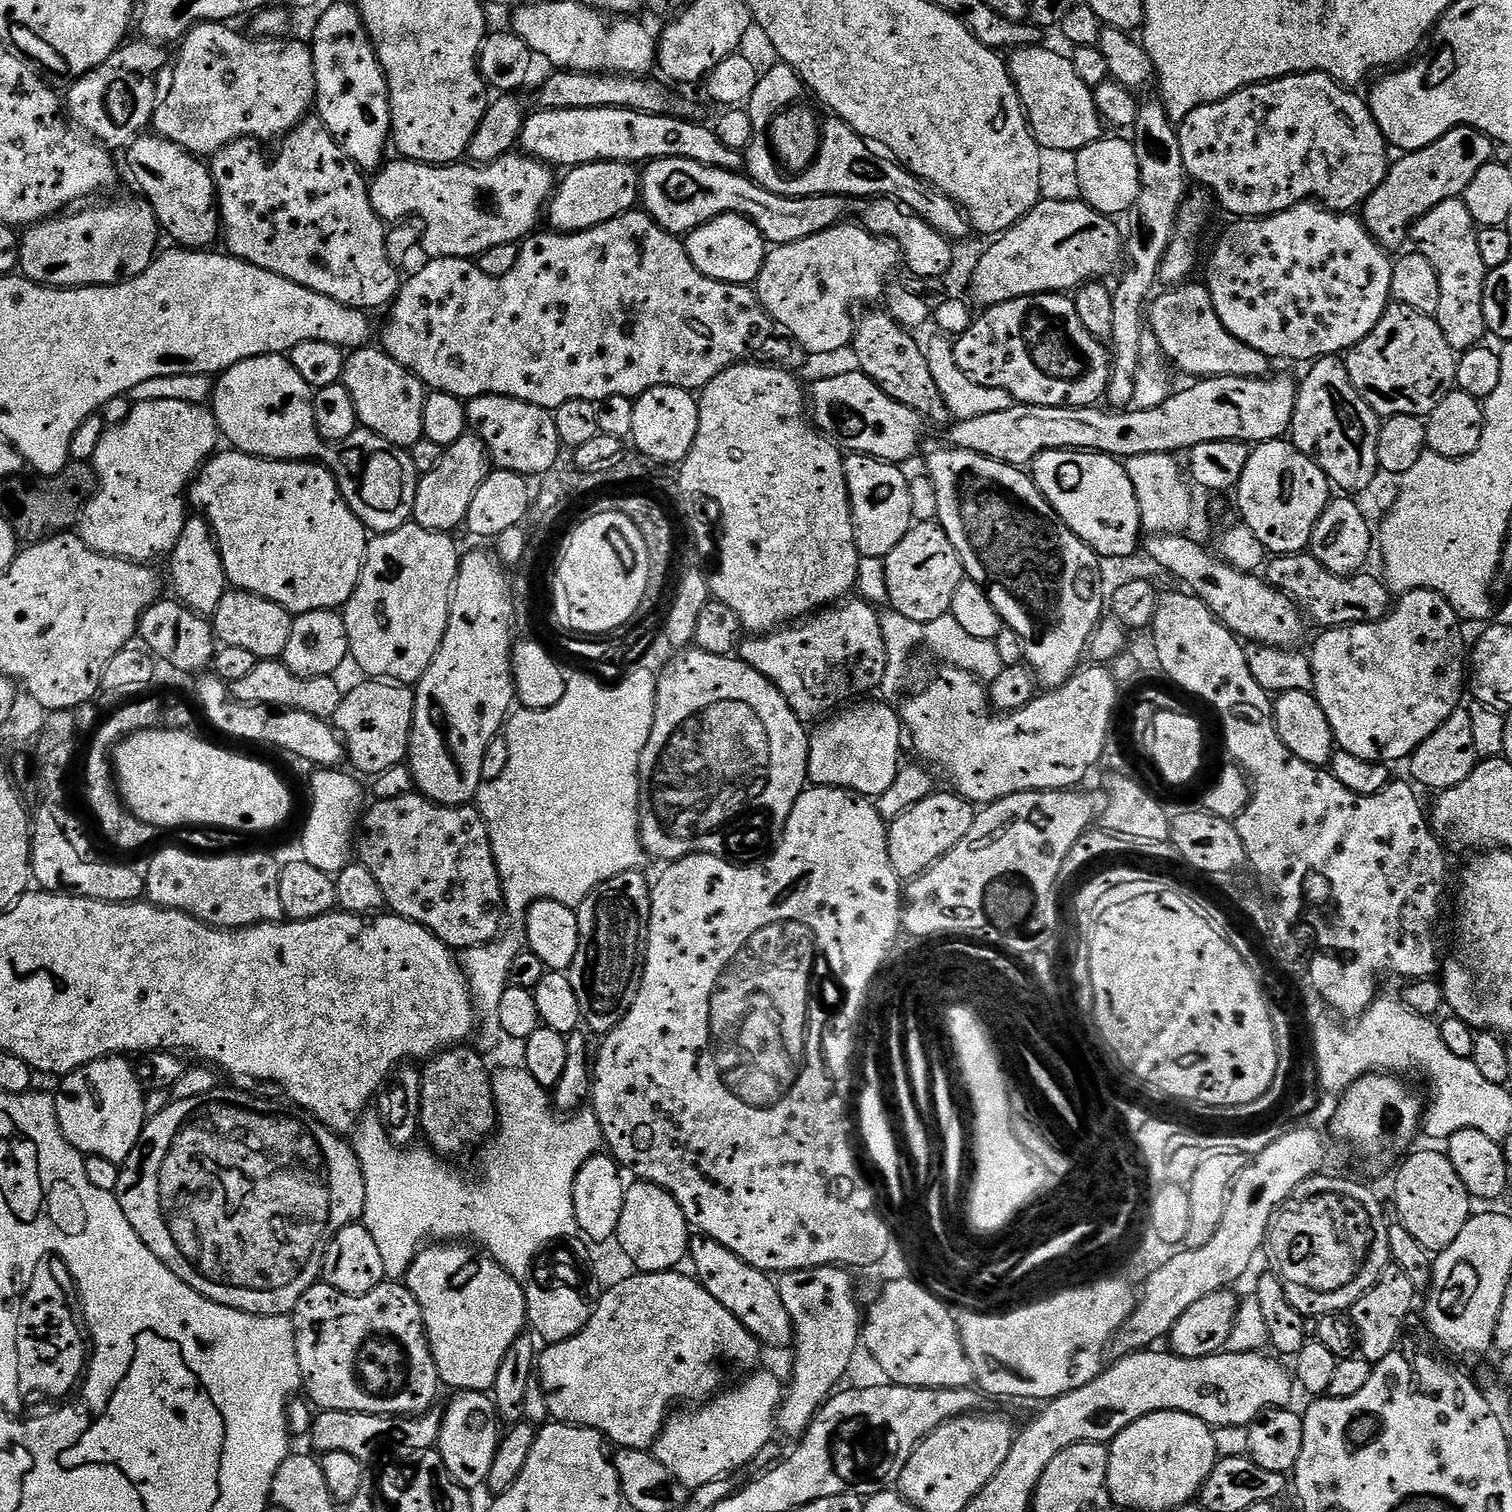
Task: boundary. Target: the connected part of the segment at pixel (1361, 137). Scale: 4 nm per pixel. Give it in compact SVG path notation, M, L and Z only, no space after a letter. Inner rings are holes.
M1299 72L1296 76L1283 76L1277 80L1266 80L1263 84L1252 84L1249 88L1238 90L1218 102L1198 106L1190 114L1186 114L1186 118L1179 121L1178 124L1184 169L1187 170L1189 177L1195 183L1197 180L1198 183L1205 184L1205 186L1200 186L1207 189L1214 197L1214 200L1214 195L1216 195L1217 202L1226 211L1233 212L1233 217L1236 218L1273 216L1275 212L1284 212L1296 204L1311 200L1319 202L1323 207L1333 212L1351 213L1353 210L1359 209L1364 201L1370 198L1370 194L1374 194L1374 190L1378 190L1378 186L1382 186L1390 167L1390 159L1388 160L1390 145L1385 140L1378 122L1374 122L1372 112L1368 108L1367 99L1363 95L1359 96L1356 92L1359 91L1341 84L1340 81L1335 80L1324 72Z

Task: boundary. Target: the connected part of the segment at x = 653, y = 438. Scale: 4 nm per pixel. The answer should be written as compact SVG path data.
M657 386L643 392L634 400L634 430L630 437L635 451L654 458L661 466L679 465L690 454L698 434L700 405L697 397L687 388Z

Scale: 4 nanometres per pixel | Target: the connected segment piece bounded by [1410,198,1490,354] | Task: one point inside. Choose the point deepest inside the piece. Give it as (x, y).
(1448, 235)

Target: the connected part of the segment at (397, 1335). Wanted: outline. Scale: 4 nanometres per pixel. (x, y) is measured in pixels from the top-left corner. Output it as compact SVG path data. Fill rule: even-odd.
M317 1282L310 1286L310 1290L306 1290L306 1294L302 1294L302 1298L298 1298L296 1308L290 1314L290 1319L296 1331L296 1353L298 1354L302 1388L303 1391L308 1391L307 1399L317 1409L325 1412L361 1412L371 1416L418 1416L422 1412L429 1411L435 1405L432 1403L435 1402L436 1395L442 1392L438 1366L434 1362L432 1351L428 1345L428 1331L424 1328L420 1303L403 1283L385 1282L374 1286L374 1290L370 1290L366 1294L351 1296L334 1290L329 1284Z

